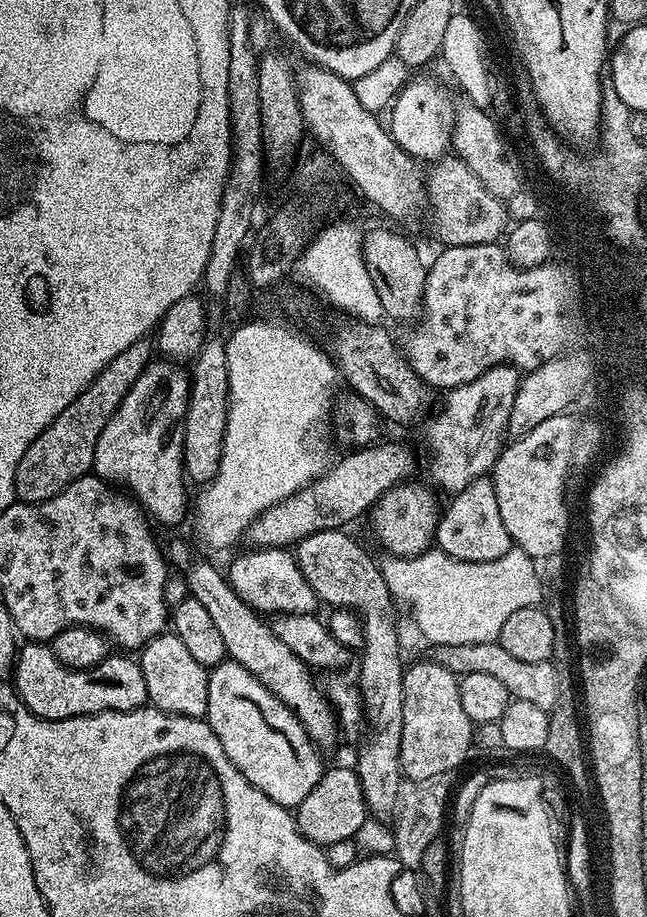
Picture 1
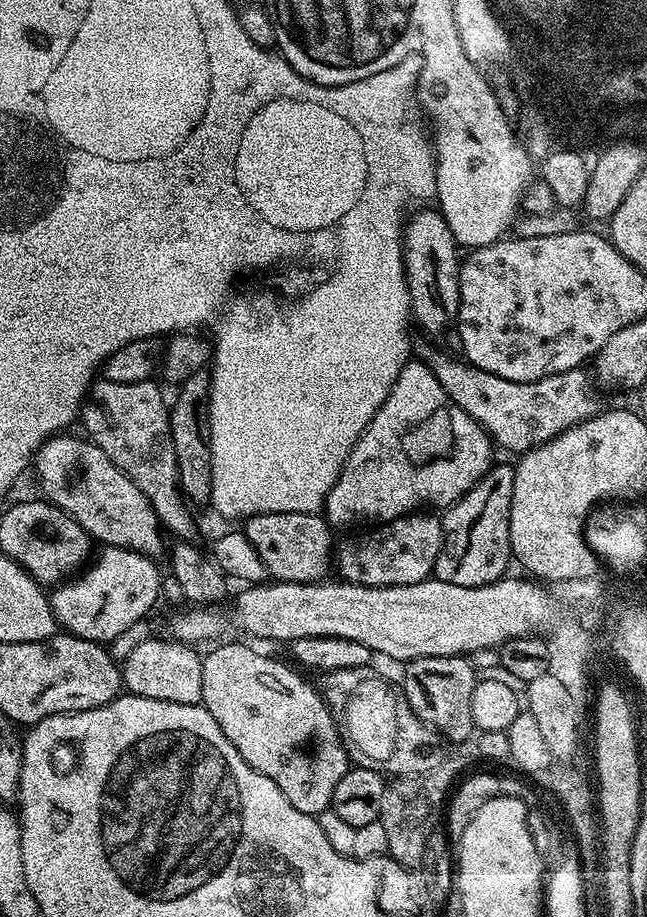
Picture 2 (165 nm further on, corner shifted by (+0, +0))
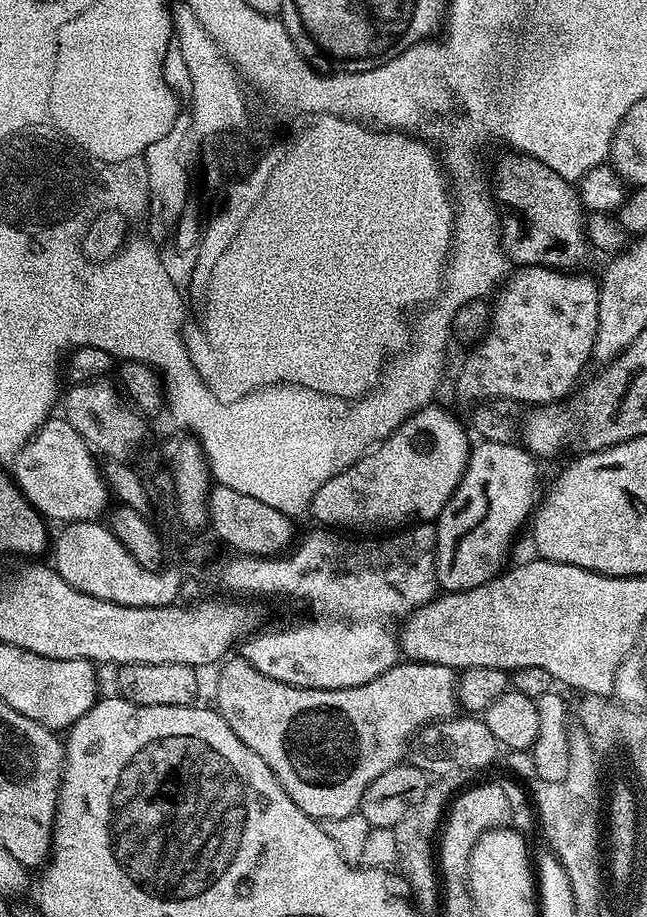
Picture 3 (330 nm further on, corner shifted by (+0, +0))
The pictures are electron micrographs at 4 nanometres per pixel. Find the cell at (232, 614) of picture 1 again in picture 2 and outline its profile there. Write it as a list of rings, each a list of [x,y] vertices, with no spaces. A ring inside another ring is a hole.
[[[57,434],[47,440],[41,446],[34,457],[34,472],[40,479],[40,488],[43,499],[51,504],[57,504],[78,526],[82,526],[92,537],[93,541],[109,548],[128,548],[143,556],[160,558],[165,555],[166,544],[160,537],[162,525],[156,516],[154,506],[130,482],[130,478],[106,454],[97,444],[87,438],[79,440],[69,434]]]

